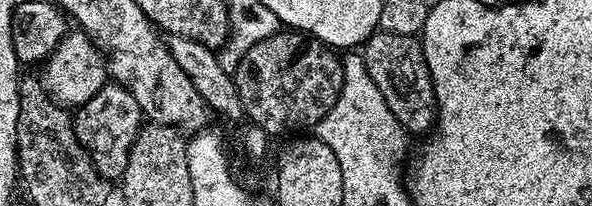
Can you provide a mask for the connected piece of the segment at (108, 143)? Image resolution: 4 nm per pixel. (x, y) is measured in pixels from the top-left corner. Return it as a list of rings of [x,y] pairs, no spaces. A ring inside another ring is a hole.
[[[107,82],[99,93],[95,94],[74,113],[75,133],[81,146],[87,149],[91,161],[99,175],[108,182],[119,182],[123,179],[123,171],[131,153],[135,140],[145,117],[137,106],[137,98],[133,98],[130,88],[122,88],[114,82]]]

